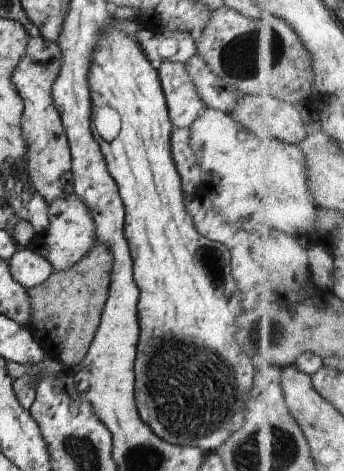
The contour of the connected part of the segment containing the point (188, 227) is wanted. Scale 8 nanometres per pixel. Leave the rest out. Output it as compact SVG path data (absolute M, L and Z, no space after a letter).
M137 16L121 19L119 22L112 22L99 34L97 43L95 44L89 69L87 70L87 83L89 84L90 100L92 106L110 106L114 108L121 118L121 128L113 140L104 140L102 136L93 127L94 138L98 141L100 150L104 155L108 172L115 180L125 208L124 234L130 249L133 260L133 279L139 290L138 299L138 320L140 325L140 336L137 346L137 355L135 358L135 389L136 406L142 419L151 429L152 432L161 438L164 442L171 445L190 445L201 448L204 453L212 453L234 432L238 430L238 426L242 426L244 422L244 410L246 410L246 392L242 388L242 384L238 382L238 372L234 370L234 364L246 364L246 374L248 374L248 388L252 384L252 374L254 374L254 366L250 362L250 358L246 358L242 347L238 344L235 337L236 314L240 312L241 292L233 279L231 273L231 252L230 249L221 242L211 241L196 232L193 225L192 217L188 214L183 203L184 190L181 188L181 178L176 170L174 161L170 156L170 137L174 130L171 125L165 94L163 93L157 70L152 67L149 58L144 54L141 44L137 39L137 32L144 29L144 24L140 22Z

